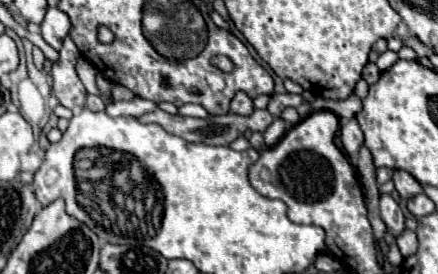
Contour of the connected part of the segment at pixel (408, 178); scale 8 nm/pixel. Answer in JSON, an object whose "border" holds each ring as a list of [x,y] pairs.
{"border":[[[394,171],[394,183],[396,183],[396,191],[404,197],[404,199],[410,199],[418,193],[422,193],[422,187],[420,183],[406,171]]]}

